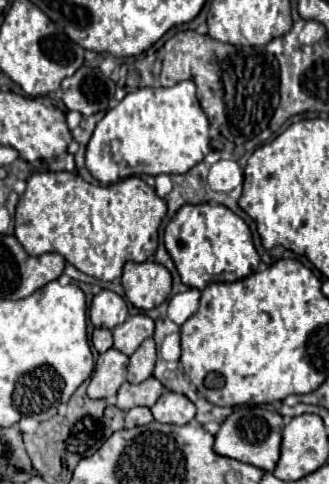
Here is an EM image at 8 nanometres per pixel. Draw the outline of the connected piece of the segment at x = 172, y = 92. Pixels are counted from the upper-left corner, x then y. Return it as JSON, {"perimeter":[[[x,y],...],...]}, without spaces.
{"perimeter":[[[185,80],[171,88],[139,88],[109,110],[87,144],[87,170],[101,184],[141,174],[185,174],[209,150],[209,120],[195,96],[195,82]]]}

